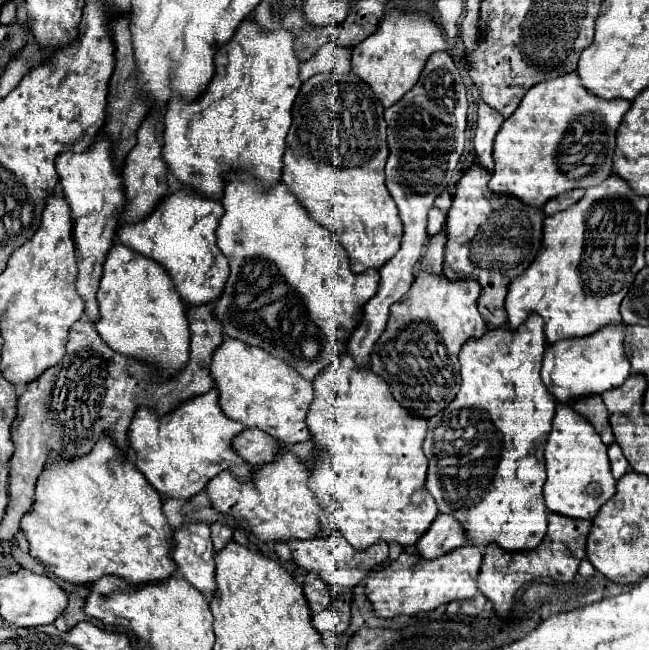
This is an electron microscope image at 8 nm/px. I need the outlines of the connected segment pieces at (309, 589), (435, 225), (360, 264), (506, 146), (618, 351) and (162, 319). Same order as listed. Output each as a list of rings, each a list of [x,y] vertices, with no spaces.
[[[315,578],[313,582],[305,582],[303,594],[311,608],[311,614],[317,614],[331,604],[331,594],[327,590],[327,584],[323,584],[323,580],[319,580],[319,578]]]
[[[433,206],[433,208],[429,210],[429,226],[427,226],[429,234],[431,234],[431,236],[437,234],[437,232],[443,228],[443,224],[445,224],[445,212],[441,212],[437,206]]]
[[[315,74],[303,82],[295,104],[293,104],[293,124],[287,134],[287,152],[283,168],[283,184],[307,210],[307,214],[321,226],[329,228],[335,240],[345,248],[351,270],[363,274],[373,268],[379,270],[387,260],[395,256],[401,244],[401,218],[391,194],[385,188],[385,160],[389,156],[383,106],[377,102],[371,88],[355,78],[355,74],[333,76]]]
[[[569,72],[565,76],[541,82],[533,86],[515,114],[507,118],[495,138],[493,146],[493,162],[495,172],[489,182],[489,190],[493,194],[507,194],[519,198],[527,206],[543,208],[551,198],[559,196],[561,192],[573,188],[589,188],[597,186],[611,174],[611,158],[615,152],[615,132],[621,124],[623,114],[629,110],[627,100],[603,102],[593,94],[587,94],[579,84],[579,76]]]
[[[625,324],[611,326],[611,330],[599,330],[599,334],[591,334],[591,338],[569,338],[567,342],[555,342],[555,346],[547,346],[541,376],[549,394],[561,404],[571,404],[583,396],[603,394],[621,386],[631,370],[627,356],[623,354],[625,328]]]
[[[119,242],[113,244],[103,266],[97,302],[101,318],[95,328],[111,350],[147,362],[159,370],[159,378],[163,376],[163,380],[183,370],[189,356],[187,306],[181,302],[171,278],[155,260],[143,258]]]

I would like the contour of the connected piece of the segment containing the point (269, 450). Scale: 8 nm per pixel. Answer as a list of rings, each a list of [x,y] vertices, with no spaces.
[[[257,428],[243,430],[233,440],[233,448],[251,466],[269,464],[279,454],[279,442],[275,438],[271,438],[269,434],[265,434],[263,430],[257,430]]]

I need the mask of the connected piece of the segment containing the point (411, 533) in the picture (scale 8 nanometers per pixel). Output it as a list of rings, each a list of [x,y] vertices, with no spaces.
[[[347,352],[341,354],[341,362],[337,366],[329,366],[313,382],[313,388],[315,398],[309,406],[307,426],[317,446],[317,458],[309,488],[315,494],[323,514],[355,550],[367,550],[379,542],[395,542],[405,548],[417,544],[439,514],[435,500],[423,486],[427,476],[427,458],[421,446],[427,434],[427,420],[407,414],[407,410],[391,398],[387,382],[383,382],[383,378],[375,378],[369,368],[355,370],[355,366],[351,366],[351,358],[347,358]]]

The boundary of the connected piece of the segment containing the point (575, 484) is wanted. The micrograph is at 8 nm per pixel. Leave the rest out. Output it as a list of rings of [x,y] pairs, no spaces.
[[[557,406],[553,418],[553,430],[545,444],[545,462],[547,462],[547,482],[543,488],[543,496],[549,512],[567,516],[593,520],[601,506],[613,498],[617,480],[611,474],[611,464],[607,462],[607,446],[603,446],[599,434],[575,414],[571,406]]]

